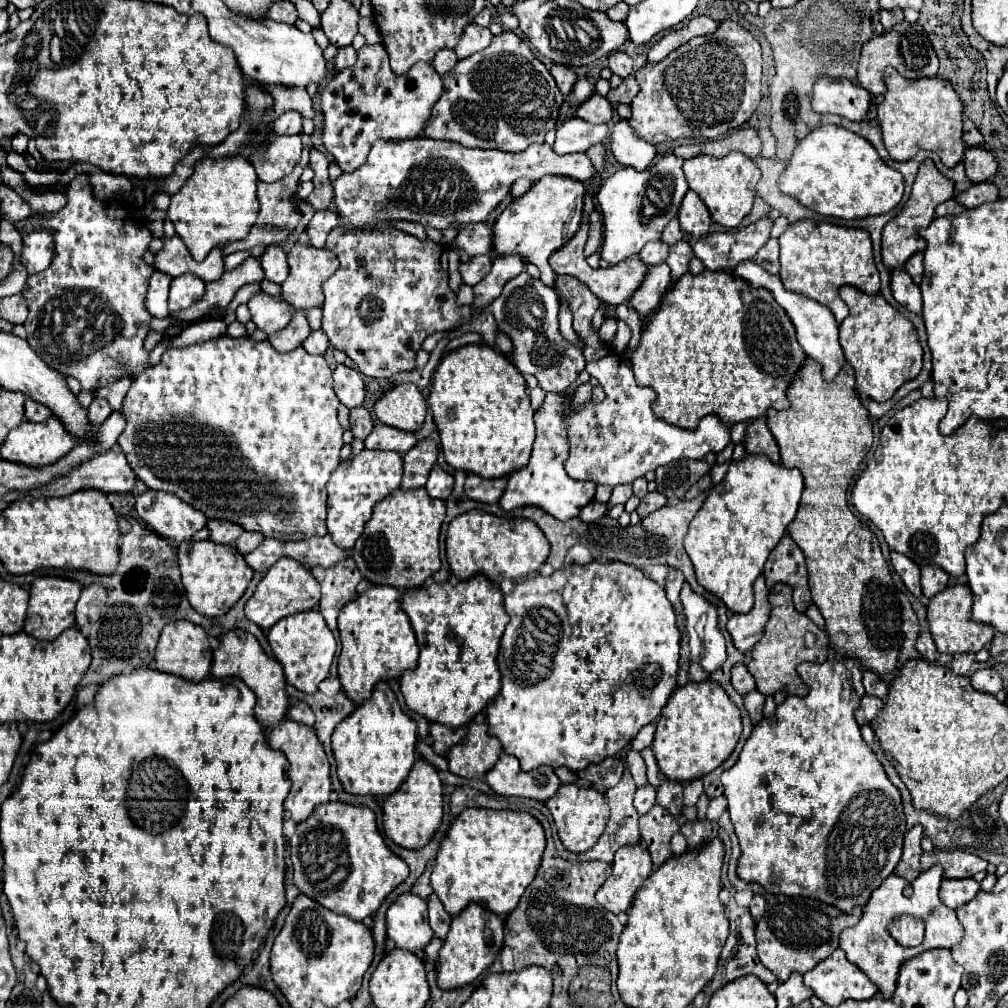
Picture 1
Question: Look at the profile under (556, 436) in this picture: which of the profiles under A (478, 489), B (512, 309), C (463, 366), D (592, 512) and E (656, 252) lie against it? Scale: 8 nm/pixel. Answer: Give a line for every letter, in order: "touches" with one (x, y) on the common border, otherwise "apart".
A: touches (504, 490)
B: touches (557, 393)
C: touches (531, 447)
D: touches (584, 506)
E: apart

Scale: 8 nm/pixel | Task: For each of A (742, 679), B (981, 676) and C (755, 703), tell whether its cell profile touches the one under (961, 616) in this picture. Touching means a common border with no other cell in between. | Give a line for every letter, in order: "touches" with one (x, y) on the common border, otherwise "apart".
A: apart
B: apart
C: apart

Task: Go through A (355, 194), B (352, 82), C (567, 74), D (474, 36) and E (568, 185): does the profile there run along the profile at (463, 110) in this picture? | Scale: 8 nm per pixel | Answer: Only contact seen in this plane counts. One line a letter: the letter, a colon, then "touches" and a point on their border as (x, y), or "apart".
A: touches (480, 147)
B: touches (434, 104)
C: touches (556, 83)
D: touches (480, 50)
E: apart

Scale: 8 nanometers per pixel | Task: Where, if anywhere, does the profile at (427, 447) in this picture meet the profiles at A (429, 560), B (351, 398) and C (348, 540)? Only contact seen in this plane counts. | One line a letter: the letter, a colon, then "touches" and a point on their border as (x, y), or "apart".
A: touches (411, 489)
B: apart
C: touches (401, 471)

